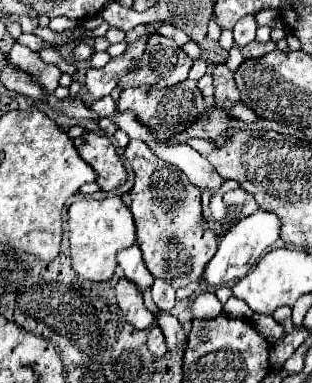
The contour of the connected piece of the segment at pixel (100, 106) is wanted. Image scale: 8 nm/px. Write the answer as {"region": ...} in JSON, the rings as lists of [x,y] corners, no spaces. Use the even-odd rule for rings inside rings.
{"region":[[[107,95],[107,97],[99,99],[99,101],[95,101],[95,103],[91,105],[91,109],[93,109],[95,113],[99,113],[101,117],[107,117],[107,115],[111,115],[111,113],[117,109],[117,105],[115,105],[113,97],[111,97],[111,95]]]}

